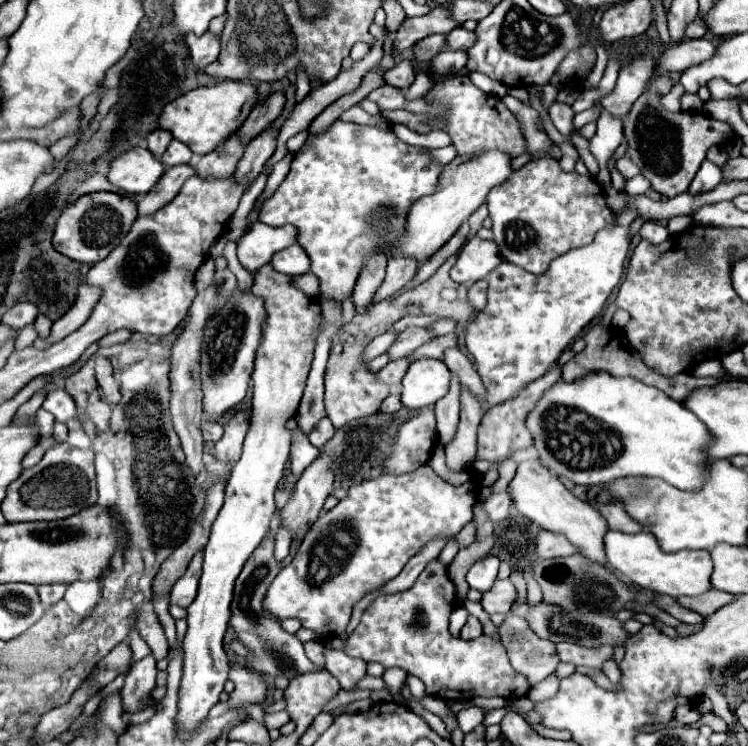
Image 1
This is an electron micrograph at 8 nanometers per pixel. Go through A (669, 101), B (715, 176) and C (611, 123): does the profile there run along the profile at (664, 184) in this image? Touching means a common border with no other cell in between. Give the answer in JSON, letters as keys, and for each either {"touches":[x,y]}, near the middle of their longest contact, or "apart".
{"A":{"touches":[663,106]},"B":{"touches":[695,174]},"C":{"touches":[622,130]}}

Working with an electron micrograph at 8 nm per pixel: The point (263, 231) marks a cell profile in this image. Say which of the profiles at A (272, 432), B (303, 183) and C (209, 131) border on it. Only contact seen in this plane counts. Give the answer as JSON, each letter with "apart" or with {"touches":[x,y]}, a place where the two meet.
{"A":{"touches":[261,266]},"B":{"touches":[281,225]},"C":"apart"}

